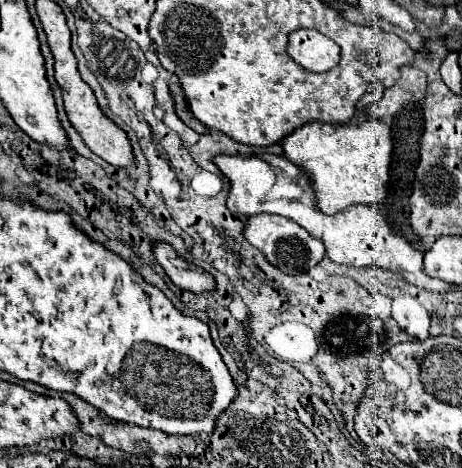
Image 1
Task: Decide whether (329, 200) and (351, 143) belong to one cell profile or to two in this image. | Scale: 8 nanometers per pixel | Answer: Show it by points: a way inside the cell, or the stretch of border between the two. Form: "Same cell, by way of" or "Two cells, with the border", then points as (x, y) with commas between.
Same cell, by way of (334, 171)

